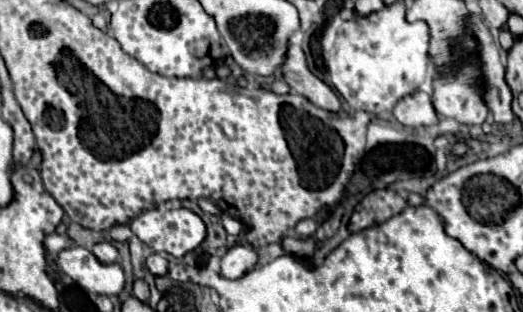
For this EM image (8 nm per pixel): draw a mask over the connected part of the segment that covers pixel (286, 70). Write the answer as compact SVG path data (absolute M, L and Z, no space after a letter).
M289 44L285 62L281 64L281 72L283 72L283 80L291 86L291 90L305 96L315 106L323 110L331 110L331 112L341 110L337 94L323 80L319 80L317 76L309 72L301 46Z

